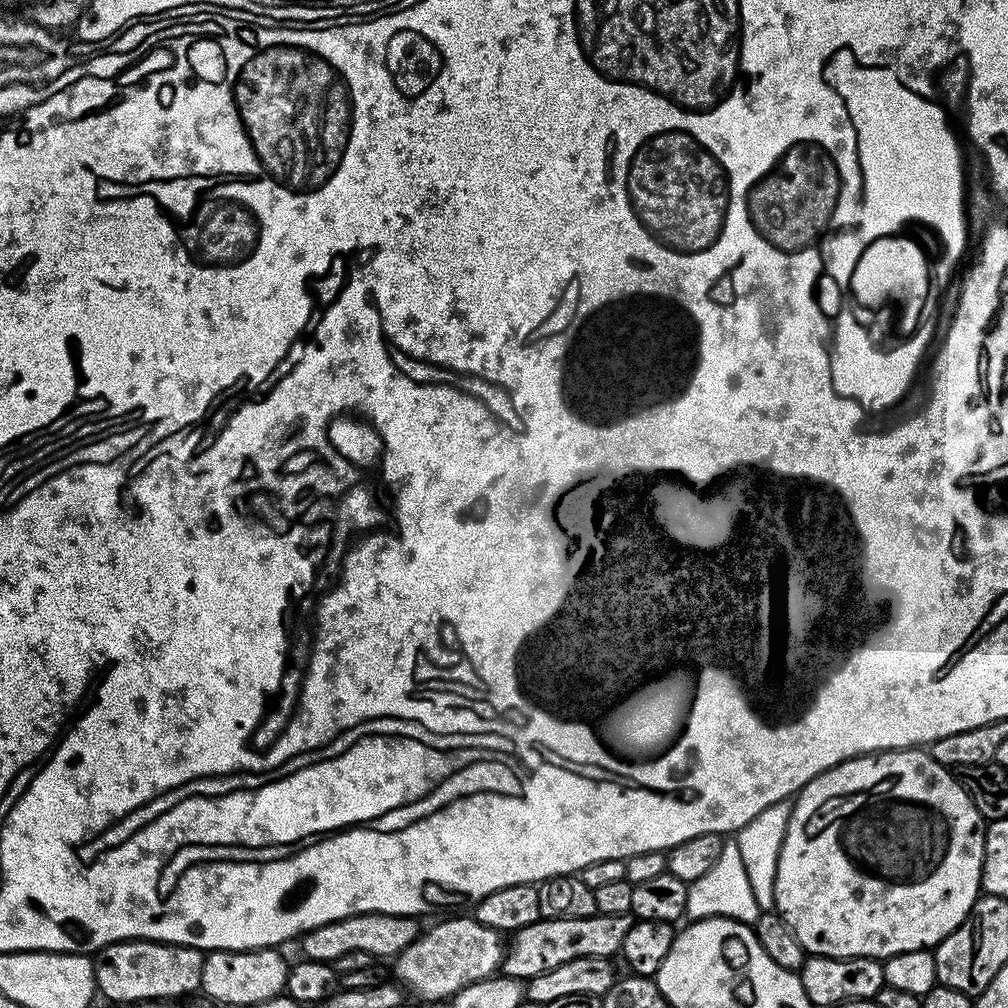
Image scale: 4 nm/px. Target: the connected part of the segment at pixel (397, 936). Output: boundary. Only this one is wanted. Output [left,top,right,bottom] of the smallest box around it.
[298,912,422,964]

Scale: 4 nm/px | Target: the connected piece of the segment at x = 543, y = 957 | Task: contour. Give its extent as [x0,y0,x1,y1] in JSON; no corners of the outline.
[512,915,634,970]

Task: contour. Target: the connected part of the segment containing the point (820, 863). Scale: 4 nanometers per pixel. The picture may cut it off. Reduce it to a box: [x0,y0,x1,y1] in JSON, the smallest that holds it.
[774,747,986,958]

